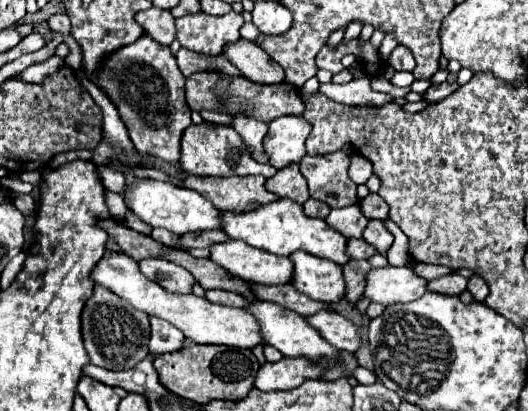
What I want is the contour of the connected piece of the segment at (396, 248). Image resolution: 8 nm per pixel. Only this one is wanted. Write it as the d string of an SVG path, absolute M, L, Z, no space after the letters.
M384 220L386 222L386 228L392 232L392 236L394 236L394 242L392 242L392 246L388 248L388 252L386 252L386 258L388 258L388 262L392 264L392 266L408 266L408 264L416 264L418 260L414 260L412 256L410 256L410 252L408 252L408 240L406 240L406 236L400 232L400 228L394 224L394 222L390 222L390 220Z

